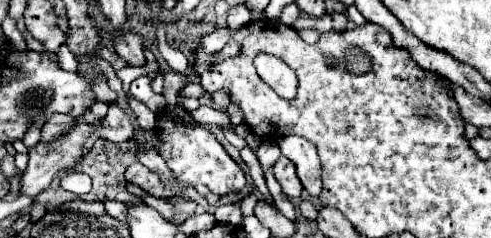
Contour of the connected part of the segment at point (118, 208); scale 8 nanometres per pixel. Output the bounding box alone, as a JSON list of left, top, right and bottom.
[102,200,126,220]

